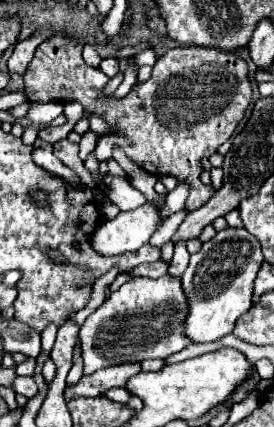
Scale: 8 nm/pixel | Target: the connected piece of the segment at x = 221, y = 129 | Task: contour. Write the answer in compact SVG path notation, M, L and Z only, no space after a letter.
M66 34L44 40L26 68L24 92L32 102L78 102L88 114L100 116L114 128L114 134L102 134L96 146L96 158L108 160L114 146L120 146L126 156L154 176L170 174L178 180L188 180L192 190L186 210L196 210L214 194L210 186L200 181L202 158L218 152L236 124L244 118L252 102L248 64L234 52L178 46L160 56L152 76L146 82L134 84L124 98L104 94L108 76L100 68L90 68L82 60L82 42L70 40Z

